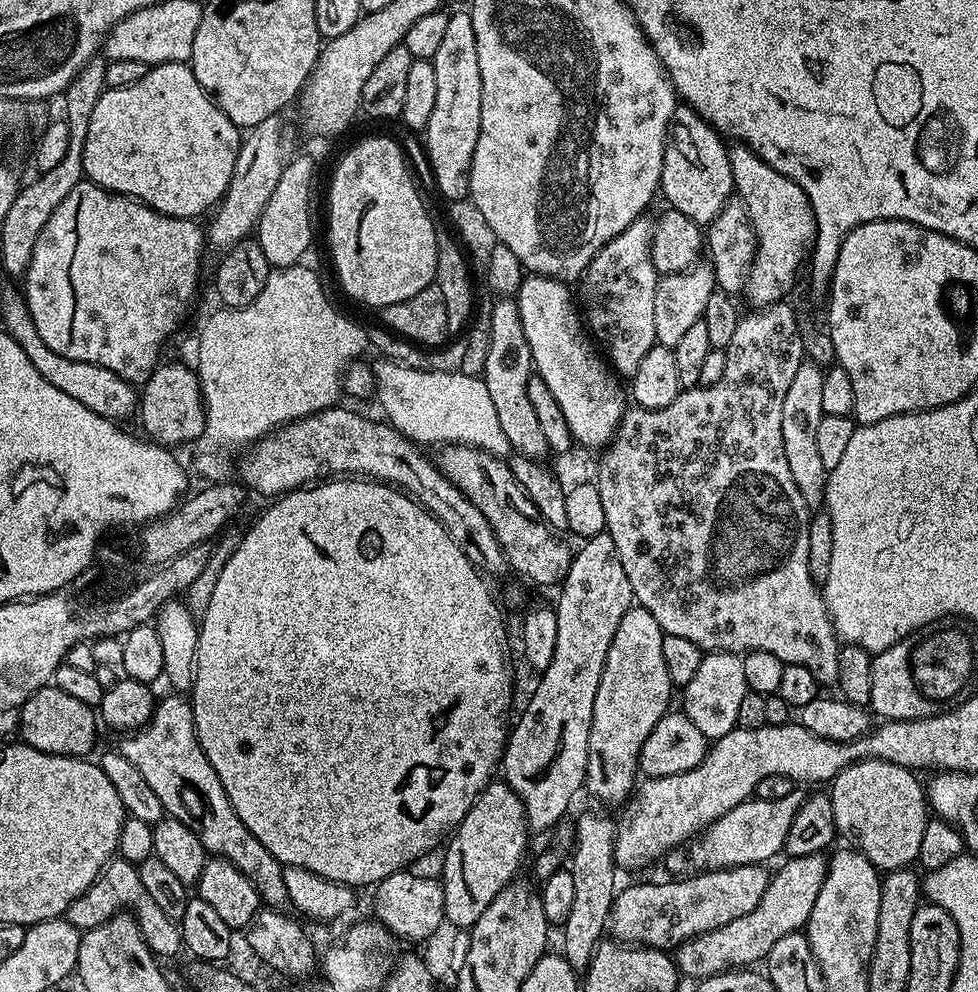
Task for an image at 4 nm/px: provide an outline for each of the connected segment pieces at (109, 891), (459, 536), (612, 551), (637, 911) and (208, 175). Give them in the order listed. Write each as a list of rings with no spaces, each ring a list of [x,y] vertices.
[[[113,858],[108,861],[107,867],[100,872],[98,879],[68,907],[64,918],[74,927],[85,932],[115,915],[129,912],[138,922],[144,940],[153,954],[164,958],[164,956],[172,956],[181,952],[183,940],[179,925],[166,917],[166,914],[154,902],[154,898],[150,898],[150,894],[147,894],[146,886],[142,886],[139,867],[128,860],[120,859]]]
[[[340,407],[324,408],[321,412],[315,412],[313,416],[303,416],[291,424],[277,427],[261,440],[257,440],[241,455],[245,456],[241,458],[240,464],[238,460],[238,476],[239,472],[241,476],[239,479],[249,489],[257,488],[262,495],[268,496],[267,498],[279,498],[297,488],[303,488],[313,482],[323,482],[329,478],[367,478],[382,484],[391,484],[401,492],[408,493],[416,503],[432,513],[452,535],[454,542],[458,542],[460,549],[472,559],[473,564],[479,566],[485,573],[493,572],[496,576],[506,572],[508,559],[504,557],[504,551],[494,530],[490,530],[490,522],[486,522],[482,510],[478,510],[478,506],[474,506],[474,502],[470,502],[470,498],[466,498],[466,494],[462,494],[462,490],[458,490],[458,486],[454,486],[454,482],[450,482],[446,474],[442,474],[435,459],[424,453],[427,451],[421,450],[416,441],[404,436],[383,419],[371,420],[368,416],[359,416],[348,408]]]
[[[605,530],[591,536],[579,546],[581,548],[575,549],[570,570],[559,585],[560,597],[554,600],[558,618],[558,642],[554,646],[556,660],[551,660],[550,666],[546,666],[534,700],[523,715],[524,723],[520,724],[516,736],[504,748],[503,783],[509,784],[524,800],[528,826],[533,833],[544,832],[547,828],[548,831],[555,829],[569,815],[568,807],[571,806],[572,799],[584,788],[594,694],[598,694],[598,682],[606,666],[606,654],[610,654],[610,642],[614,642],[614,630],[618,630],[622,614],[626,614],[626,610],[634,604],[630,578],[626,578],[626,570],[622,570],[614,538],[610,538]]]
[[[763,864],[704,870],[692,875],[696,876],[668,878],[672,880],[665,884],[621,887],[612,900],[611,935],[626,944],[675,950],[695,936],[718,930],[728,922],[750,914],[761,902],[770,879],[769,869]]]
[[[157,64],[149,67],[138,82],[130,86],[118,86],[117,88],[105,87],[98,102],[95,103],[94,112],[90,117],[90,126],[86,135],[84,154],[84,175],[93,184],[102,186],[108,192],[117,192],[123,196],[131,196],[134,200],[141,200],[146,206],[153,208],[155,212],[161,212],[167,216],[186,216],[200,218],[204,211],[215,209],[224,196],[224,191],[230,186],[230,178],[234,174],[234,162],[238,162],[240,145],[242,143],[241,129],[236,127],[230,118],[216,105],[215,99],[208,95],[208,91],[194,78],[191,67],[183,64]]]

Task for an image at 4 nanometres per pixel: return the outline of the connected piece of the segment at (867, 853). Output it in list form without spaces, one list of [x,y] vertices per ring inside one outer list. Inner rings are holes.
[[[859,760],[830,782],[836,831],[881,873],[907,869],[920,858],[922,834],[930,819],[925,785],[915,771],[885,760]]]

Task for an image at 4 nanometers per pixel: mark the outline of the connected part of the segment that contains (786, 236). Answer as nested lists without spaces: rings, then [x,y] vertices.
[[[739,142],[728,148],[730,174],[735,195],[746,206],[746,214],[756,235],[756,253],[748,271],[742,293],[752,303],[753,309],[779,304],[792,292],[800,263],[805,263],[806,253],[816,234],[816,219],[808,196],[790,178],[778,174],[774,166],[762,162],[754,150]]]

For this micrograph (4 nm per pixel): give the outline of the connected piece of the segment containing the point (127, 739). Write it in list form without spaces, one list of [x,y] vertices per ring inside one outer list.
[[[171,694],[161,699],[152,713],[152,720],[144,728],[125,735],[118,750],[146,778],[150,790],[158,794],[158,802],[162,802],[165,813],[178,822],[190,826],[194,834],[198,834],[198,842],[206,851],[216,858],[230,861],[258,890],[261,901],[267,907],[283,909],[289,903],[288,884],[284,881],[285,865],[275,860],[246,830],[242,818],[234,810],[214,766],[210,766],[210,758],[202,750],[196,737],[196,727],[192,717],[192,705],[183,695]]]

